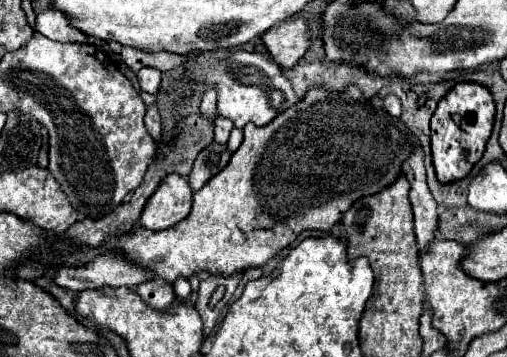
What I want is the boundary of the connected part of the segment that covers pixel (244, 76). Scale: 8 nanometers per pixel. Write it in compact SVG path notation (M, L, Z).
M217 50L217 54L199 56L187 60L187 76L193 76L207 86L219 90L217 112L225 118L231 118L237 128L243 128L247 122L255 126L269 124L277 114L285 112L297 102L297 94L291 86L291 80L285 76L283 68L277 66L271 58L255 52L243 50Z

